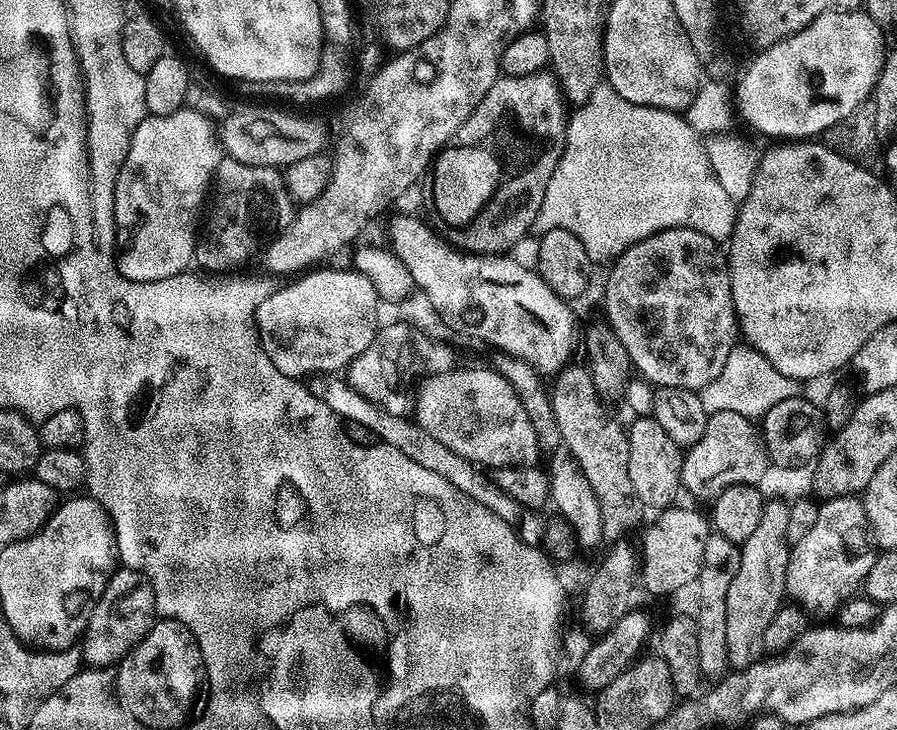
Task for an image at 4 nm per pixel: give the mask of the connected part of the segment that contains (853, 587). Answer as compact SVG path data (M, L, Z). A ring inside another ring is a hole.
M839 496L823 501L814 526L797 544L791 545L783 591L805 613L835 613L844 601L851 601L857 595L855 592L861 591L873 559L874 545L864 523L863 499Z

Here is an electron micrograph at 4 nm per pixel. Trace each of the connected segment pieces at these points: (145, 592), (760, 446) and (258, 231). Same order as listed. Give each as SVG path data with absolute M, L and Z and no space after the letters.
M123 566L113 572L102 598L90 614L90 622L82 637L82 660L89 668L111 669L131 652L132 647L156 623L158 613L154 602L154 590L141 572L135 572Z
M713 412L706 422L706 430L698 442L683 453L680 462L680 486L692 496L701 496L705 502L715 500L716 495L735 484L756 486L762 472L769 466L764 455L764 442L757 425L742 414Z
M221 159L214 177L216 209L208 229L203 229L196 246L195 263L208 272L240 268L292 223L294 201L284 186L284 177L275 168L246 166L237 160Z

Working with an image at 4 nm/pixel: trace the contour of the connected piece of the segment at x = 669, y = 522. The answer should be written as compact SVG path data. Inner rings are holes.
M673 506L665 508L660 516L644 532L644 541L638 544L638 580L644 583L644 588L652 596L672 596L683 590L687 584L695 585L699 578L699 568L702 566L703 550L710 539L710 520L707 515L695 512L692 508Z

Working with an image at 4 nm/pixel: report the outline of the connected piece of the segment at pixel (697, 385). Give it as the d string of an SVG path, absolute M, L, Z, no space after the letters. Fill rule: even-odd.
M671 228L670 230L660 231L632 247L628 247L616 261L613 261L608 271L610 271L610 274L606 280L604 290L604 308L606 310L604 316L615 334L621 339L626 354L630 355L633 369L643 379L656 388L686 389L690 392L697 392L705 388L710 381L713 381L722 372L722 367L726 364L730 350L738 342L739 324L734 310L732 287L729 284L727 259L717 241L712 240L700 231L690 230L689 228Z

